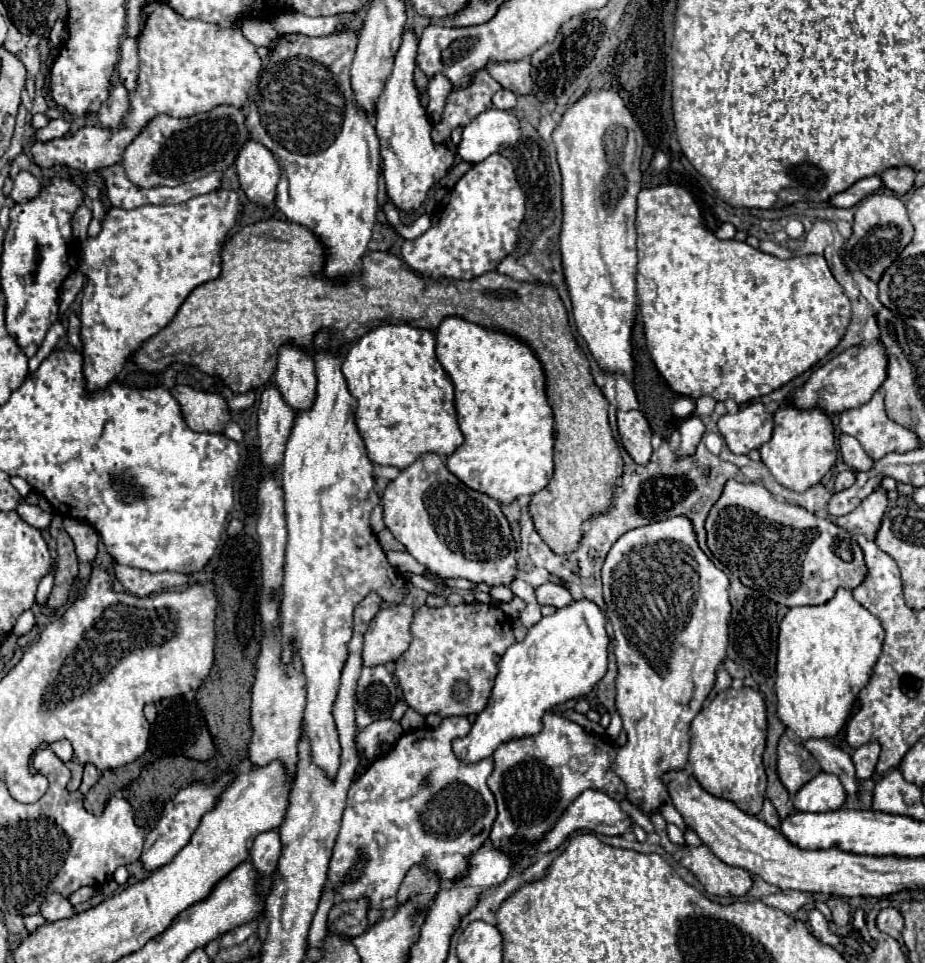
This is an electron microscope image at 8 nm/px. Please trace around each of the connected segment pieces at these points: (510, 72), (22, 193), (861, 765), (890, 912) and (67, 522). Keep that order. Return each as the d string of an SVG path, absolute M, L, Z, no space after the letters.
M512 61L512 63L490 63L486 71L514 95L532 95L532 79L530 79L530 61Z
M20 171L12 179L12 189L10 189L8 197L14 203L20 203L20 201L28 201L28 197L36 197L36 193L40 193L40 181L34 175L30 175L28 171Z
M876 741L866 743L866 745L856 749L856 753L852 755L852 761L856 765L858 779L872 777L872 773L876 769L876 763L878 763L878 757L880 757L880 743L876 743Z
M882 909L876 917L876 927L884 933L888 933L891 937L895 938L901 946L904 946L902 939L902 930L904 927L904 919L900 915L898 909Z
M64 519L64 527L66 527L66 533L74 541L78 559L84 563L92 563L96 553L98 553L98 541L100 541L94 527L78 523L74 519Z

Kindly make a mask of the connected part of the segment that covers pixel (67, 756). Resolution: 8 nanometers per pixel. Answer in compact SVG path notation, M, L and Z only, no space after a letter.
M60 739L60 741L54 741L48 745L64 763L72 759L72 745L66 741L66 739Z

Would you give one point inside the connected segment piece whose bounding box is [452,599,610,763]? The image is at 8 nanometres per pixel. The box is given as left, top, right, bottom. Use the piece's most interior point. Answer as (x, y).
(564, 655)

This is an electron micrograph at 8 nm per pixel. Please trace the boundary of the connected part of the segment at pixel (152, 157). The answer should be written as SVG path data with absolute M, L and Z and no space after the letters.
M216 107L208 113L198 113L190 119L174 119L160 115L152 119L144 131L126 147L122 155L122 167L126 177L136 187L176 187L212 171L228 169L238 157L240 147L246 143L248 131L244 125L244 113L232 107Z

